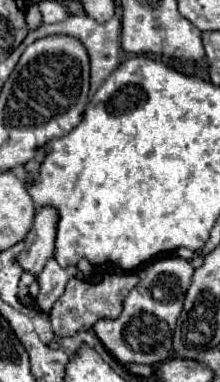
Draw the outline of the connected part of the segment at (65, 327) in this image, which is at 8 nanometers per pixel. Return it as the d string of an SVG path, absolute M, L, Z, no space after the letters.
M109 273L99 283L85 283L79 277L71 277L65 293L55 301L49 319L53 333L57 337L71 337L79 331L89 331L99 319L117 319L123 311L123 299L129 291L139 283L139 275L135 273Z

